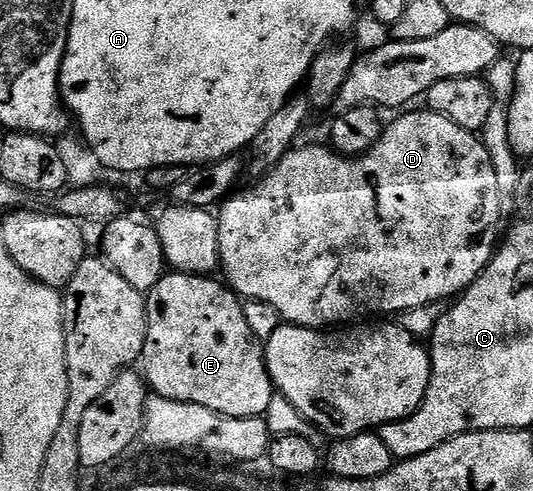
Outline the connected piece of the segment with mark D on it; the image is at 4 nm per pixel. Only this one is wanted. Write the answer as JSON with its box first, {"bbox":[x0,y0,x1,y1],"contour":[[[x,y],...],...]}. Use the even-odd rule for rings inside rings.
{"bbox":[217,111,501,330],"contour":[[[430,111],[422,112],[404,112],[399,115],[404,117],[397,118],[392,125],[390,122],[384,128],[379,142],[360,157],[342,156],[326,144],[307,145],[304,149],[292,148],[291,152],[285,154],[272,169],[262,174],[260,181],[263,182],[260,185],[255,185],[244,193],[236,192],[228,196],[217,209],[219,263],[226,284],[248,302],[260,301],[263,305],[272,305],[283,316],[280,318],[284,322],[321,330],[339,327],[344,323],[355,323],[360,319],[371,319],[376,315],[407,313],[410,309],[423,309],[434,301],[445,300],[446,297],[454,299],[460,296],[464,289],[482,275],[483,269],[495,254],[497,242],[501,237],[497,171],[493,171],[493,159],[489,159],[489,151],[476,134],[457,127],[457,123],[445,119],[445,115]]]}

